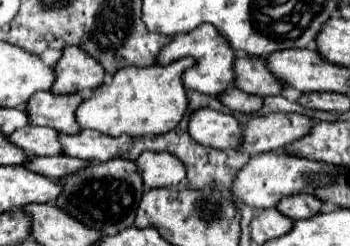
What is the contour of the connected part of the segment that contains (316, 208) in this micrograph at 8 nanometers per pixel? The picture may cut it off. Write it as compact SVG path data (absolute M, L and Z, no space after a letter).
M296 194L296 196L282 198L276 208L290 220L308 220L308 218L320 214L322 202L320 202L320 198L316 198L312 194Z

